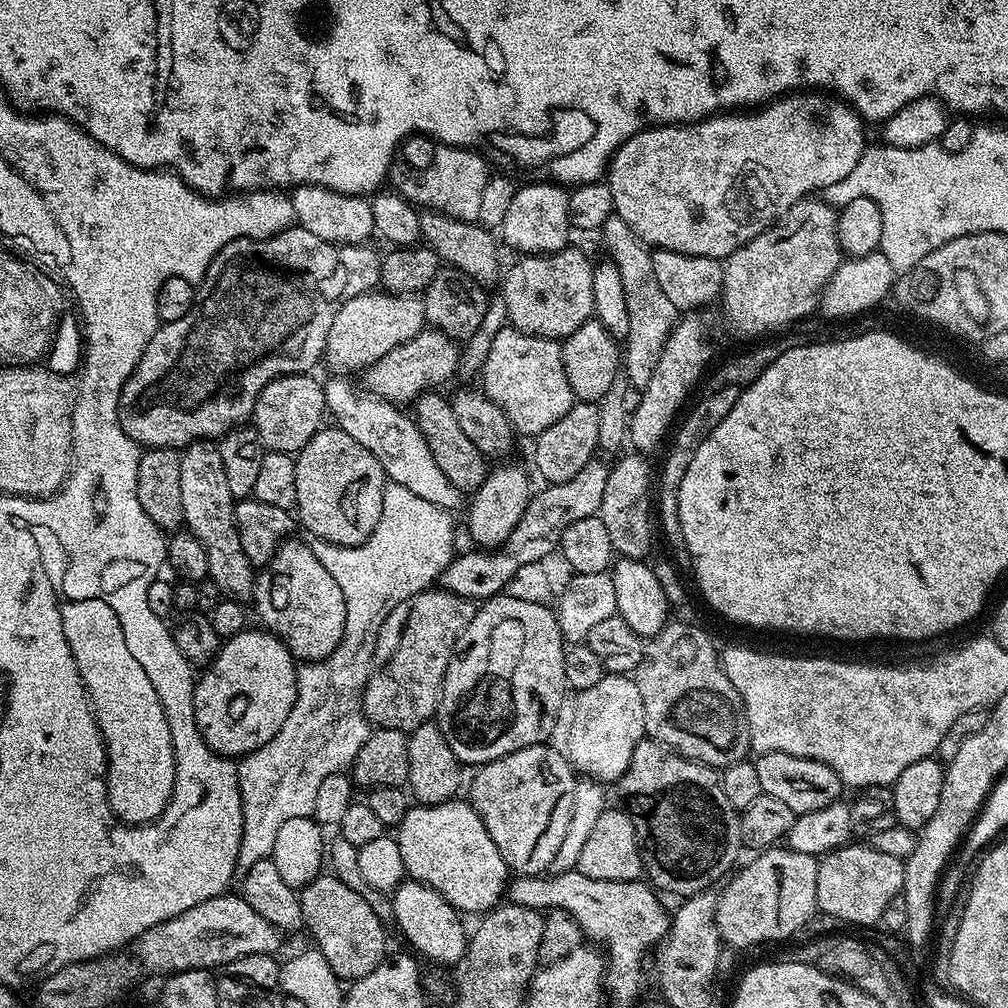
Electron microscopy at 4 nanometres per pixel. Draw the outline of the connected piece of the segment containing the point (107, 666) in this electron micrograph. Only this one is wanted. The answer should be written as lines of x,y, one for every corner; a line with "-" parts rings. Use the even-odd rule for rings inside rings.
106,600
70,601
61,607
60,613
66,642
74,654
80,680
84,683
85,693
91,700
92,711
95,712
97,726
104,740
107,752
108,804
122,824
151,824
166,810
176,777
176,755
170,734
170,722
162,710
162,702
154,690
154,682
146,678
146,670
142,670
141,663
127,649
122,626
119,625
118,617
110,612

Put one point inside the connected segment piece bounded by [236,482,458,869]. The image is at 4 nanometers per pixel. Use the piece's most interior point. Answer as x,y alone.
414,541

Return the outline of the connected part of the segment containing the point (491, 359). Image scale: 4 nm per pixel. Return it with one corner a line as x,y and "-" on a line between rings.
505,326
498,330
498,334
494,334
494,343
490,346
490,354
486,354
486,362
482,369
482,390
506,413
513,429
519,435
521,432
529,438
539,436
542,430
554,426
554,422
558,422
558,418
562,418
562,414
566,414
572,408
574,397
570,390
570,382
566,382
560,345
561,341
531,336
511,326

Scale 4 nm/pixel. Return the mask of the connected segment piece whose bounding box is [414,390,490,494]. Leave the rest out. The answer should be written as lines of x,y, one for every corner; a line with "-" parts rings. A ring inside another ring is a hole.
433,390
421,395
414,402
414,409
416,408
414,419
431,448
438,468
461,493
471,494
483,484
489,474
490,466
487,457
481,454
478,446
474,445
470,436
459,425
451,401
446,396
440,396
440,394

